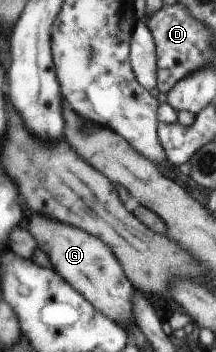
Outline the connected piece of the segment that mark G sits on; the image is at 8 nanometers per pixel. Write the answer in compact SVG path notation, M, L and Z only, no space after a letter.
M31 215L29 219L29 233L33 235L37 247L41 251L47 253L53 269L65 277L65 281L69 281L69 285L73 285L73 289L77 289L77 293L81 293L81 297L85 301L89 301L91 305L99 309L101 313L105 313L105 317L111 318L122 326L125 321L133 320L131 315L131 287L119 267L119 263L115 261L111 249L107 245L103 245L99 239L77 231L69 225L63 223L49 223L45 219L41 219L39 215Z

